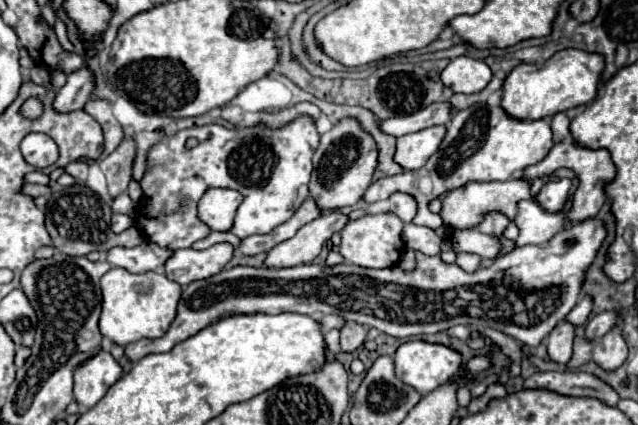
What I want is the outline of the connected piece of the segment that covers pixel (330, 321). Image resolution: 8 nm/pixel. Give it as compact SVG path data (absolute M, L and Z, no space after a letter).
M321 315L319 323L323 325L323 333L327 333L331 329L341 329L345 325L345 319L339 315Z

